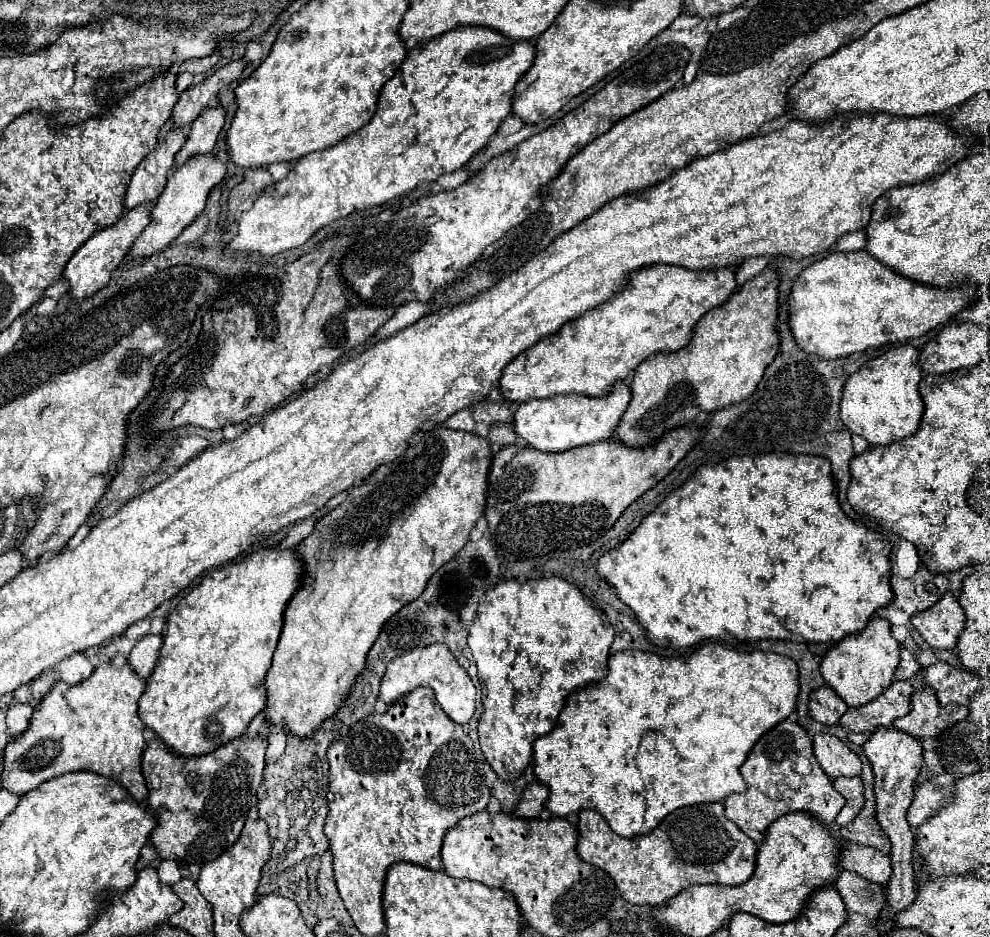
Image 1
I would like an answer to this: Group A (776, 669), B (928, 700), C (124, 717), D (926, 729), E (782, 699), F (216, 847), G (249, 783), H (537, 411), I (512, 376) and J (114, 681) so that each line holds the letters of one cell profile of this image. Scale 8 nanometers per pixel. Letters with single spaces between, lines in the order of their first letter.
A E
B D
C J
F G
H
I

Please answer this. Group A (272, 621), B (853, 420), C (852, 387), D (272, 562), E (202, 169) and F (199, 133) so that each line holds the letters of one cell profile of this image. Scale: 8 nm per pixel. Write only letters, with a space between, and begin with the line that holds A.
A D
B C
E
F

